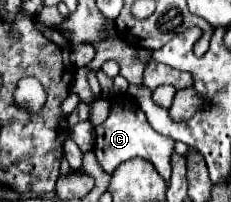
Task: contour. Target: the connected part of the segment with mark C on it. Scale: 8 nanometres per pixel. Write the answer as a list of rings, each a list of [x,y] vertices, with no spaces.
[[[117,98],[113,104],[111,104],[111,112],[109,112],[109,118],[97,128],[97,140],[95,140],[95,156],[101,164],[101,168],[107,172],[107,174],[113,174],[113,170],[131,160],[131,158],[145,158],[149,160],[159,176],[169,182],[171,178],[171,154],[173,154],[173,144],[175,140],[169,140],[169,136],[161,136],[159,132],[155,132],[149,122],[147,122],[147,116],[145,112],[141,112],[141,108],[131,102],[131,100],[123,100],[123,98]]]

